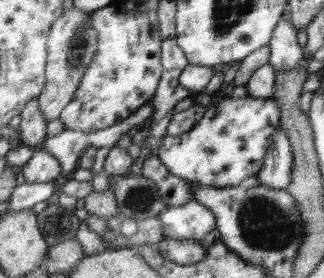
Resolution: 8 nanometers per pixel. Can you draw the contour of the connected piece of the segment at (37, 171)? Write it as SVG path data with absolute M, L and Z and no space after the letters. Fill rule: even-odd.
M45 148L40 151L37 150L31 162L26 164L22 170L22 173L29 183L53 182L57 180L62 172L63 165L61 160Z

